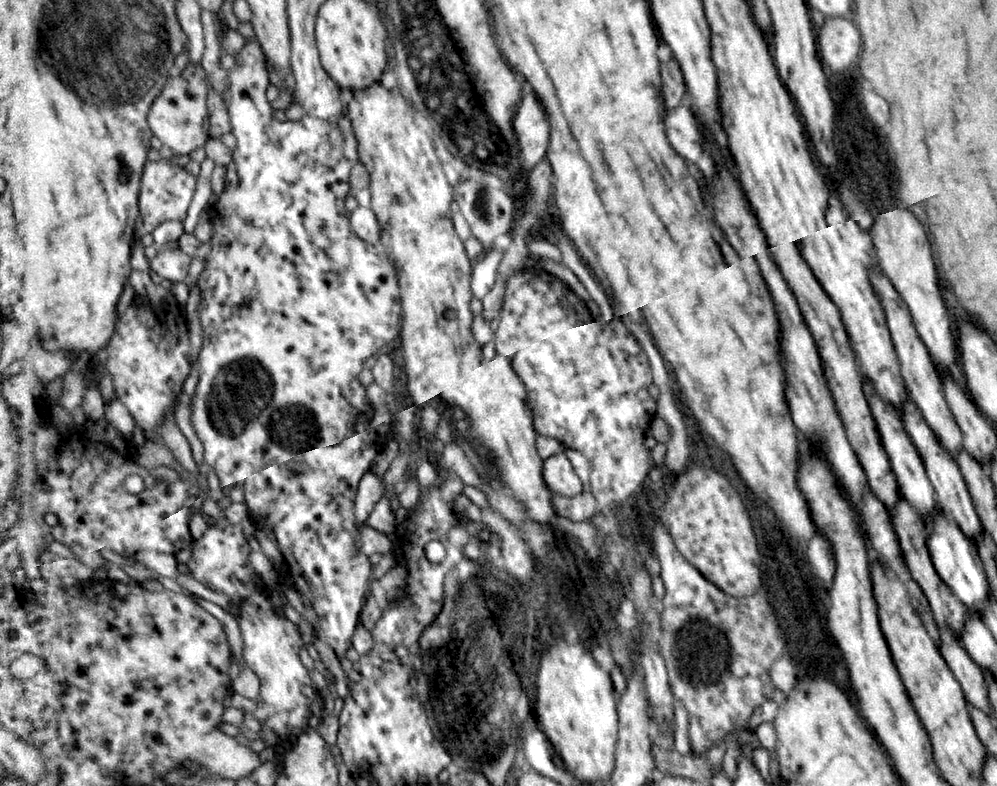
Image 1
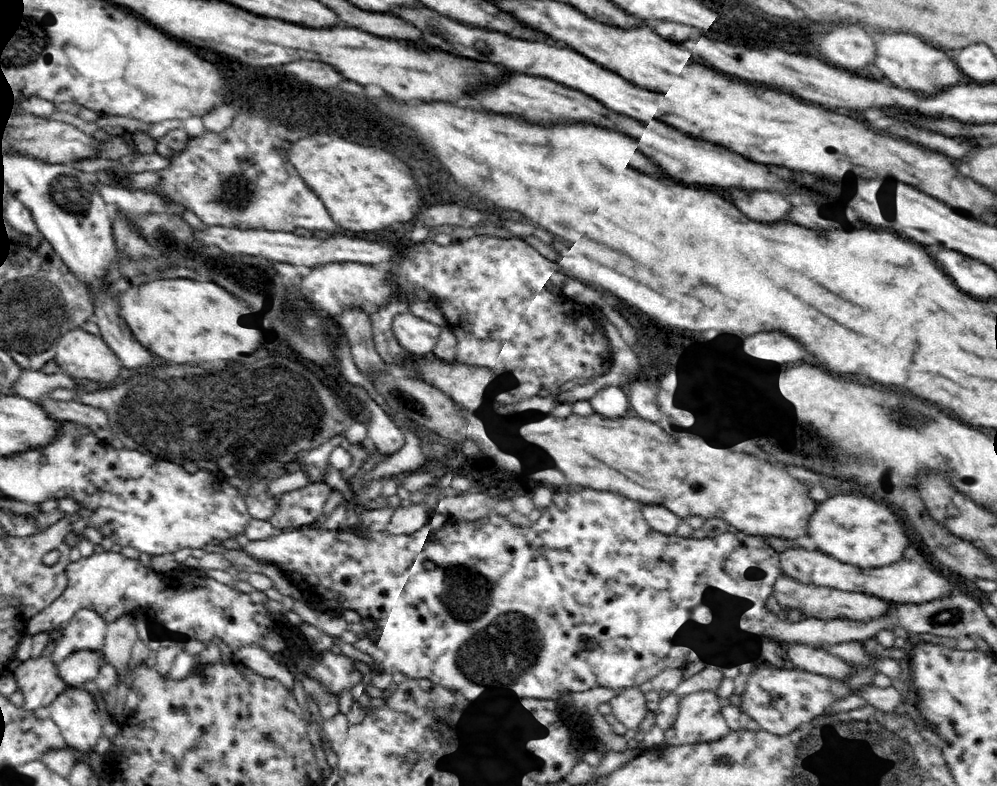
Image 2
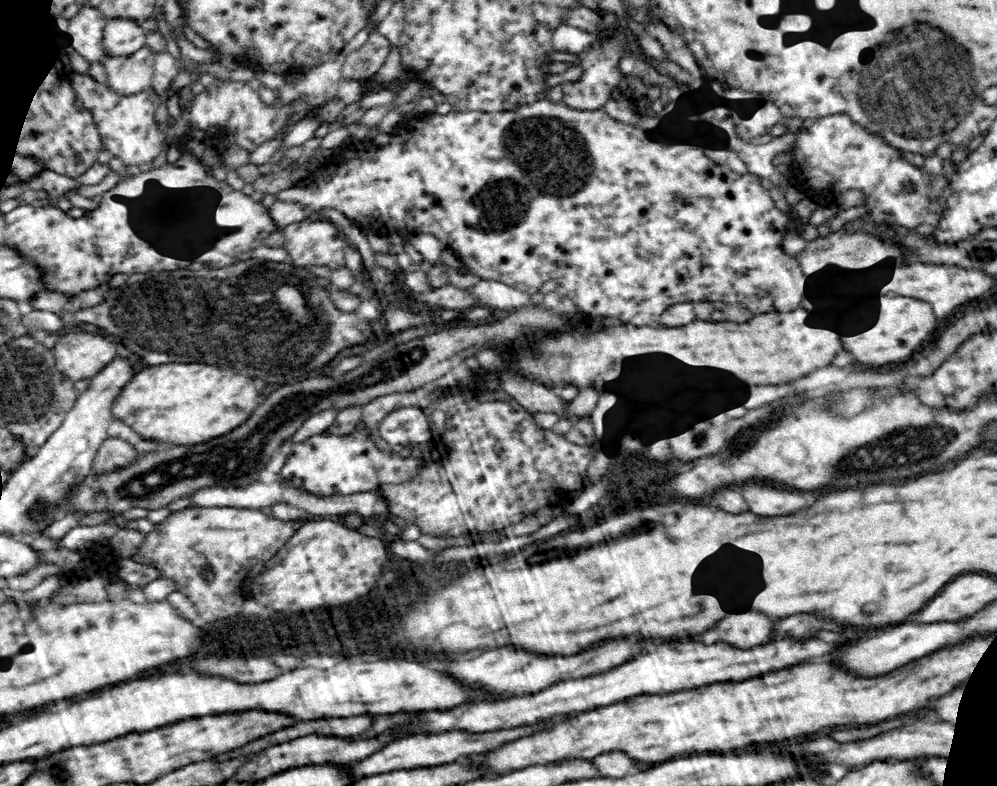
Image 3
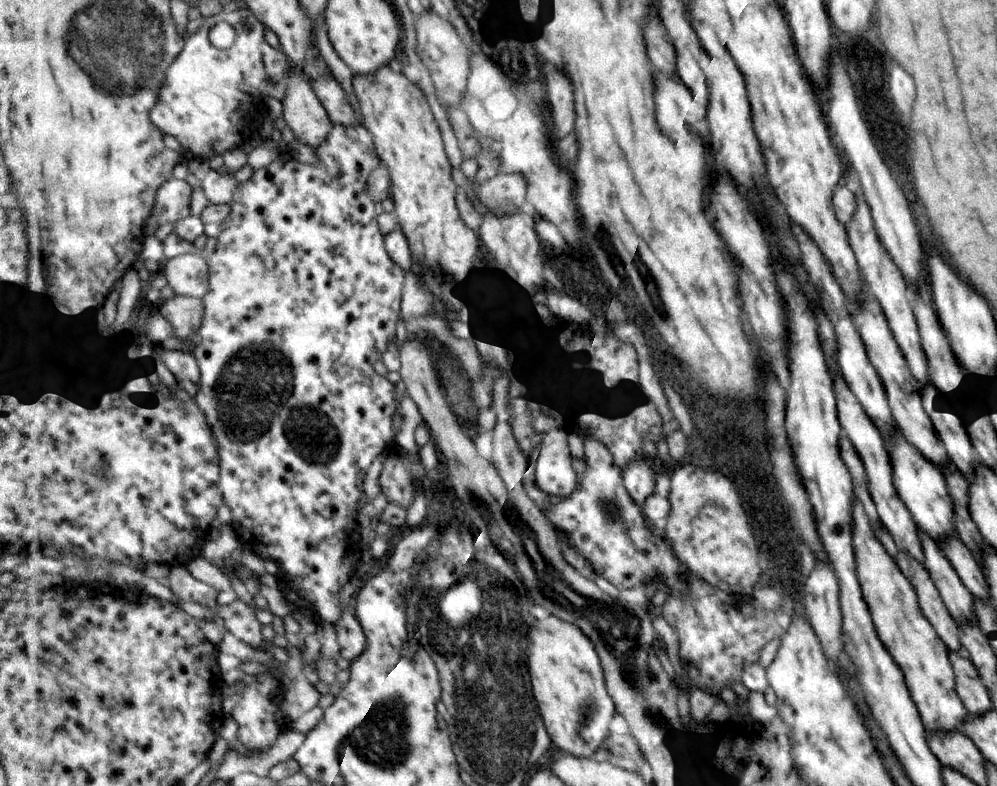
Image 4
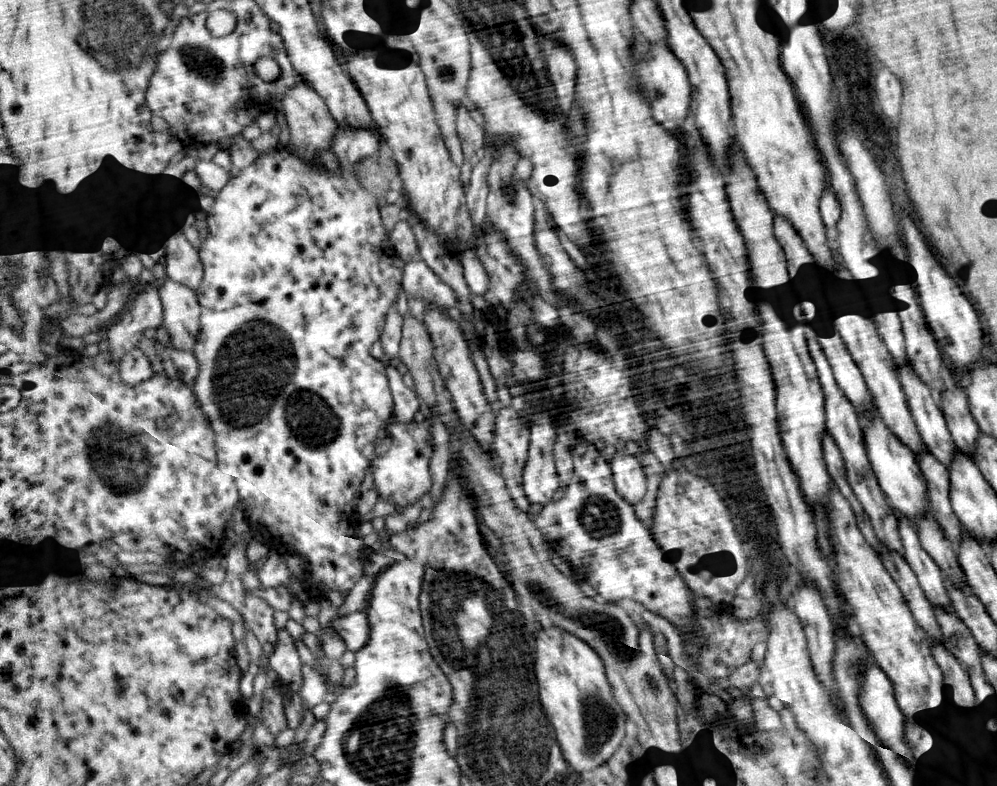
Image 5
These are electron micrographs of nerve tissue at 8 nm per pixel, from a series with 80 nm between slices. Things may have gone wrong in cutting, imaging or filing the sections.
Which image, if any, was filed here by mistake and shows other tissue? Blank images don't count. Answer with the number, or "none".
none

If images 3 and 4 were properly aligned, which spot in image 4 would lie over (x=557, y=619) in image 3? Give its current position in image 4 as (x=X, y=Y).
(x=716, y=286)

